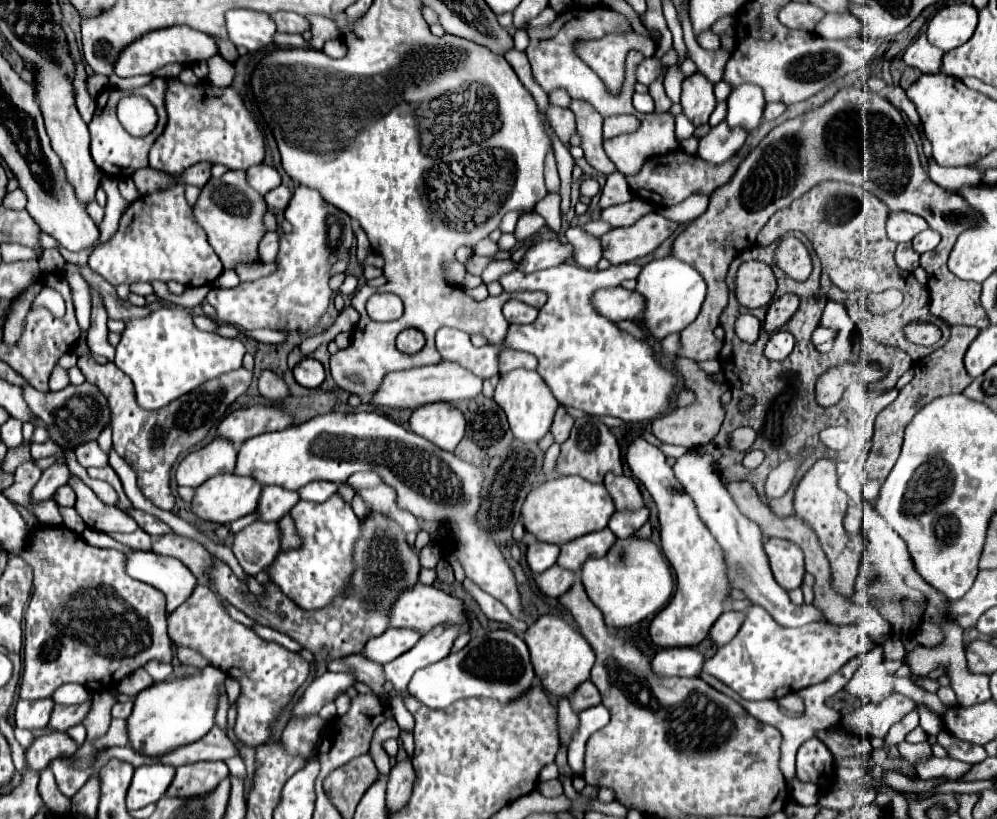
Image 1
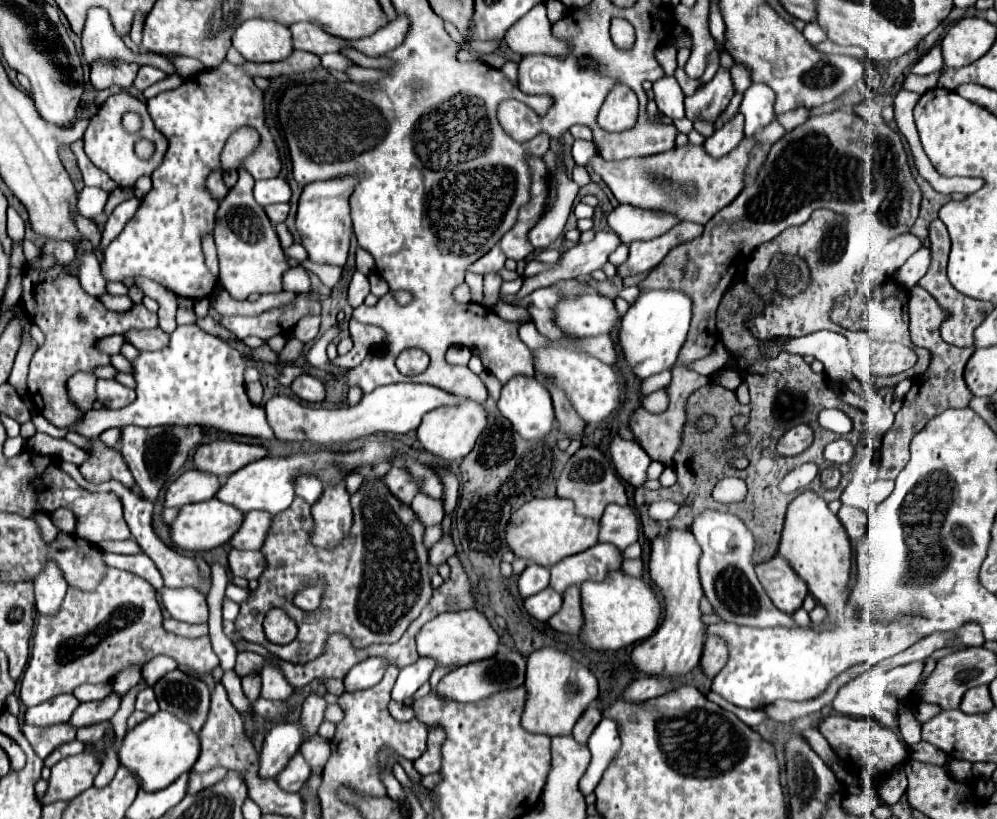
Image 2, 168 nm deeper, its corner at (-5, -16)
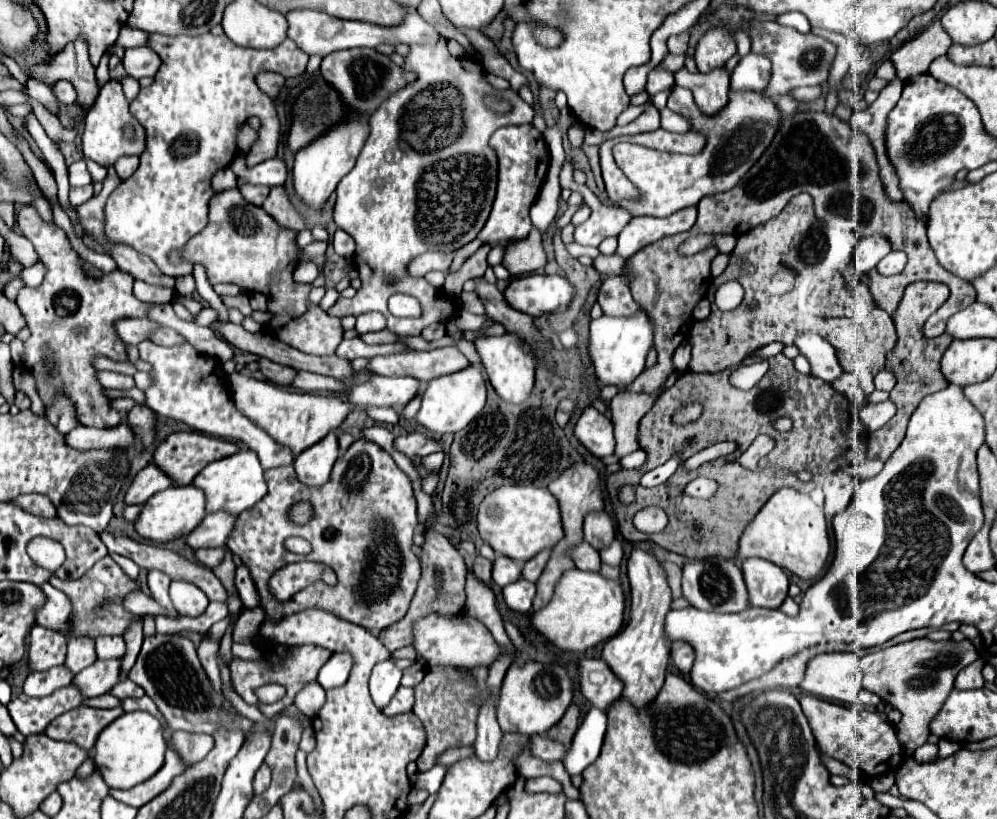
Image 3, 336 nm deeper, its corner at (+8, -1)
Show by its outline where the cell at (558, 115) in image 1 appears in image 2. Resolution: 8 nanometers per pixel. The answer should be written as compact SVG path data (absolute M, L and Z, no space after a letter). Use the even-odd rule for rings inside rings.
M577 140L577 142L573 142L571 154L573 154L573 158L575 158L577 164L587 166L589 160L591 160L591 156L597 154L597 150L595 150L593 142L589 142L589 140Z

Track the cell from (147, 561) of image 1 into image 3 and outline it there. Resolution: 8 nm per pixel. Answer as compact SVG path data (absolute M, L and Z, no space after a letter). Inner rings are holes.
M172 581L170 599L174 609L180 615L188 615L188 617L198 617L208 607L208 597L194 583L188 581Z

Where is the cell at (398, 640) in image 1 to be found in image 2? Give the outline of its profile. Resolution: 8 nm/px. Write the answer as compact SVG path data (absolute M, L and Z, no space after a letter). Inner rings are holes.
M367 658L367 660L355 664L343 678L345 692L359 692L359 690L373 688L383 678L389 664L391 662L383 660L383 658Z

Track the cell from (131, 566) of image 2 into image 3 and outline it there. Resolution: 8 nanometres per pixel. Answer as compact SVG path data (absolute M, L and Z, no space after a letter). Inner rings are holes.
M118 557L118 561L116 561L120 567L122 567L122 571L130 577L130 579L136 579L138 577L138 573L140 573L140 567L132 561L132 559L126 559L126 557Z

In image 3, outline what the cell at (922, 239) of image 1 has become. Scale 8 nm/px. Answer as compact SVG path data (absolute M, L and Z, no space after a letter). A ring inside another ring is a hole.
M892 251L892 253L888 253L880 263L878 263L878 271L882 273L882 275L896 275L896 273L900 273L902 269L904 269L904 265L906 265L906 253L902 253L902 251Z

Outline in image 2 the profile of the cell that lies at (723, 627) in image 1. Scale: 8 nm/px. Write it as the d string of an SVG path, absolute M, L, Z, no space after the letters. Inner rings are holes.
M707 636L705 646L703 646L703 654L701 654L701 668L703 674L707 678L713 678L727 662L727 646L721 638L717 636Z

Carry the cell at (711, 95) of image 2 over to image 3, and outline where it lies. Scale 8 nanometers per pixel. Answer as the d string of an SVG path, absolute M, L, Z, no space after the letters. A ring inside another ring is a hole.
M710 29L696 47L694 59L700 73L710 73L722 67L736 53L736 45L726 29Z

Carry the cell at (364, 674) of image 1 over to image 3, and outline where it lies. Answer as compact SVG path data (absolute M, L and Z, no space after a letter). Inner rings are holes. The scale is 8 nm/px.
M398 687L392 701L382 709L386 715L398 715L404 711L410 711L414 705L414 691L410 687Z

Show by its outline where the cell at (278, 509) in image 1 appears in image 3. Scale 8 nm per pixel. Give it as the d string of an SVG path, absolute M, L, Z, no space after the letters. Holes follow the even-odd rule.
M216 511L204 517L202 525L198 525L198 529L194 529L194 533L190 533L186 537L186 543L192 549L200 549L200 547L222 547L226 545L234 525L236 525L238 515L230 515L226 511Z

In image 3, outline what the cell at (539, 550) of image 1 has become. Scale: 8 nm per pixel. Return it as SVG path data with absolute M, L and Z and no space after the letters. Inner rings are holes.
M504 555L496 557L494 569L492 569L492 579L496 585L506 587L506 585L518 581L520 577L522 577L522 565L520 563L516 563L514 559L504 557Z

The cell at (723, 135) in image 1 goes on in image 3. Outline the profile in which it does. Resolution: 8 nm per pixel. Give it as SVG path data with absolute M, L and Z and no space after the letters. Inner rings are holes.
M686 67L676 71L676 85L682 85L694 93L694 101L698 109L714 117L726 107L728 101L728 87L730 87L730 74L724 67L714 69L708 74L690 73Z

